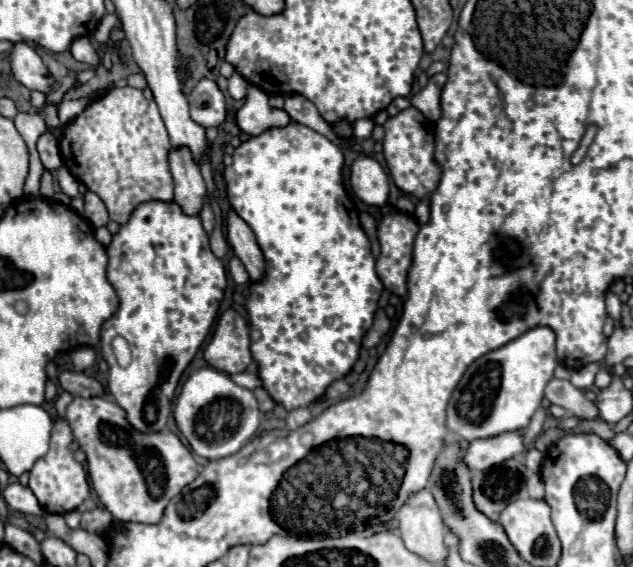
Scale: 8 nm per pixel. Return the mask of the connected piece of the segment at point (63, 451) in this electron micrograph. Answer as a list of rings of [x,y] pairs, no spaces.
[[[56,419],[52,427],[52,439],[50,439],[50,451],[36,461],[36,465],[30,471],[30,483],[34,497],[40,501],[42,509],[48,513],[68,513],[74,511],[80,503],[84,503],[90,497],[90,483],[86,477],[86,471],[82,463],[74,459],[74,451],[70,449],[70,443],[74,441],[72,429],[68,427],[66,419]]]

